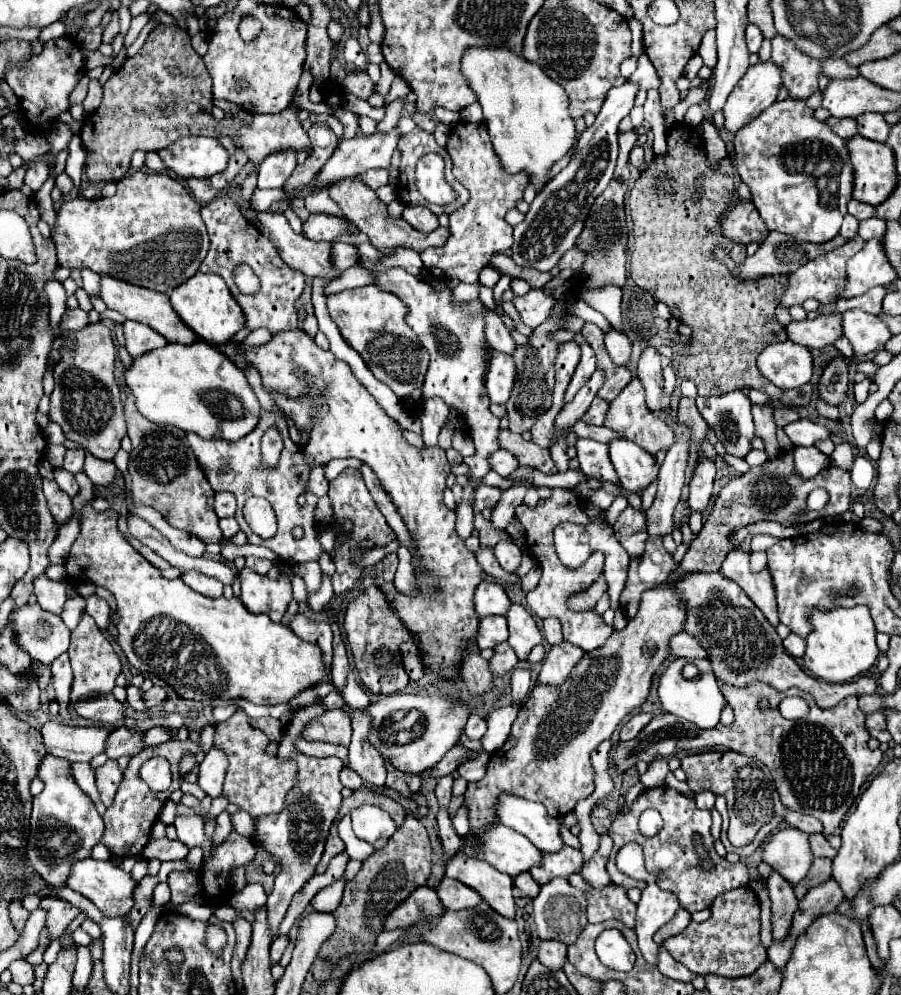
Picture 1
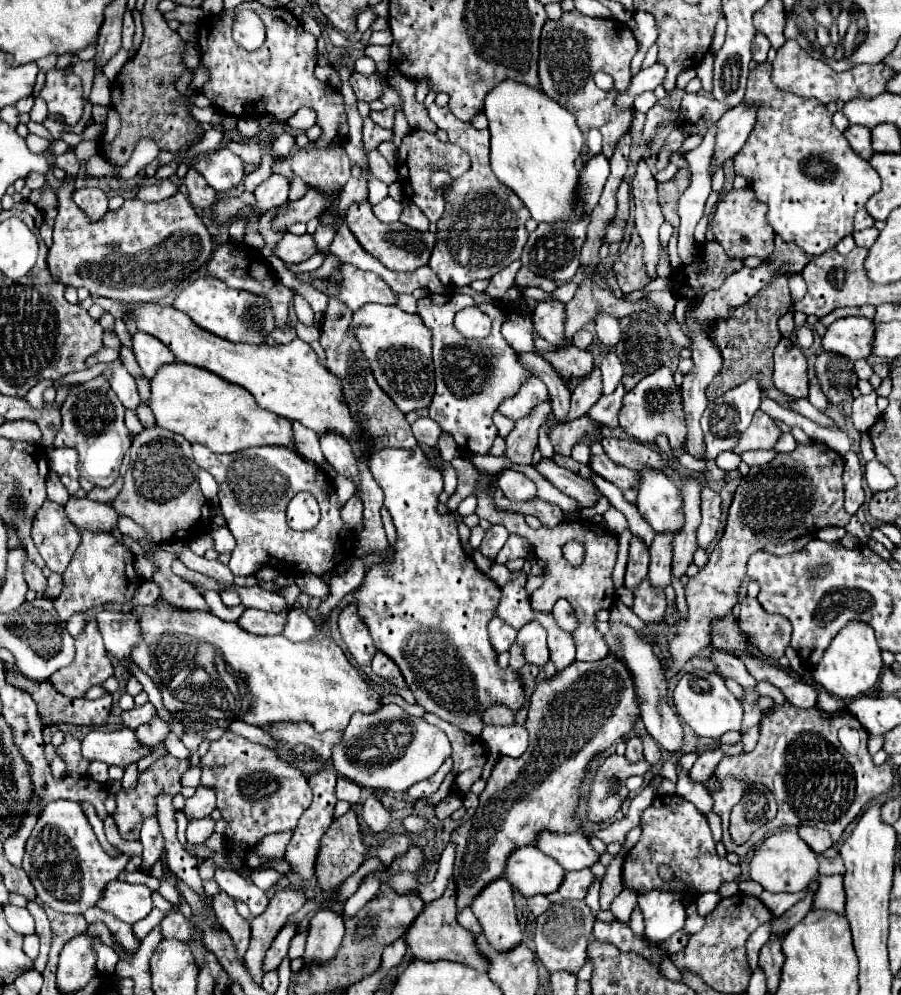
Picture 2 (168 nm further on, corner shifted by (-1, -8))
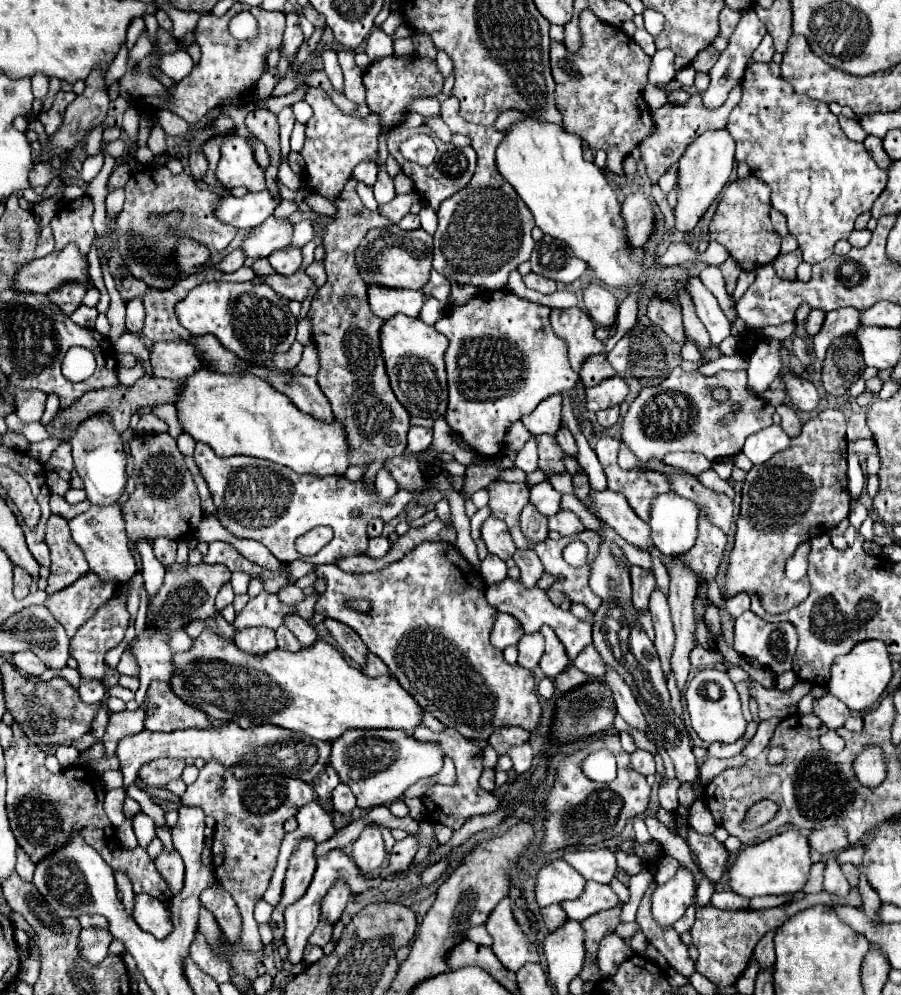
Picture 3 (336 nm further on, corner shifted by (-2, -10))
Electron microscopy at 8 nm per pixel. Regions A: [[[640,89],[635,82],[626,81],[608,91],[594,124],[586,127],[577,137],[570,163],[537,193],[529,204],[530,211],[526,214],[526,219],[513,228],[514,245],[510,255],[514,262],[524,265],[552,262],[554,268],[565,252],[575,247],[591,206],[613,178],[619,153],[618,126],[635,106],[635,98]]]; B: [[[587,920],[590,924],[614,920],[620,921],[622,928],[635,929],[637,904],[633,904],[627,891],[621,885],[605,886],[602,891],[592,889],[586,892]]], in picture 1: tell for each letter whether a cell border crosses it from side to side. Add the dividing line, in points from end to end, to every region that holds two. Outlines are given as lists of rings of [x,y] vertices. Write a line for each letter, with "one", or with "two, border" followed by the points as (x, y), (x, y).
A: one
B: one

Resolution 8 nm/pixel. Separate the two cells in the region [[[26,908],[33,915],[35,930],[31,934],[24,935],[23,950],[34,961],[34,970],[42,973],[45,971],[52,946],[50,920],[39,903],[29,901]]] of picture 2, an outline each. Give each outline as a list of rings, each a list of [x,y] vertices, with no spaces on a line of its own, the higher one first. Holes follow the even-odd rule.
[[[29,901],[27,906],[29,913],[33,915],[35,920],[35,930],[40,938],[40,952],[39,956],[34,961],[34,970],[42,973],[45,971],[48,962],[49,951],[52,946],[52,929],[49,917],[44,908],[39,903]]]
[[[37,932],[24,935],[23,950],[31,960],[35,961],[40,952],[40,938]]]

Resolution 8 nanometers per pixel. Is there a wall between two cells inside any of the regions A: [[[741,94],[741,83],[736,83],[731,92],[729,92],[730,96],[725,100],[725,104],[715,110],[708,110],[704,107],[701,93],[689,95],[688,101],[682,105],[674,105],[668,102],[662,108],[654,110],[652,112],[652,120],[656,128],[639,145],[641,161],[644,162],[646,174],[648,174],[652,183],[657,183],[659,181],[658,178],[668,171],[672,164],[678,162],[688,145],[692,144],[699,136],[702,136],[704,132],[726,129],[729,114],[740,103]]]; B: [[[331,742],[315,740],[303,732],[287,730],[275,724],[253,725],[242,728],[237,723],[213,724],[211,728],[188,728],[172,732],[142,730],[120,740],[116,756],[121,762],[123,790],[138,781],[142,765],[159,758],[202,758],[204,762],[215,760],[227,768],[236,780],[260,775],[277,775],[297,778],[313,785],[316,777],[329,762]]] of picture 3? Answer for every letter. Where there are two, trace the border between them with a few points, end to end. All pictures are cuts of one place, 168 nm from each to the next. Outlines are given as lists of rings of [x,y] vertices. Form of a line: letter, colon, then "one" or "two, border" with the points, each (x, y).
A: one
B: one

